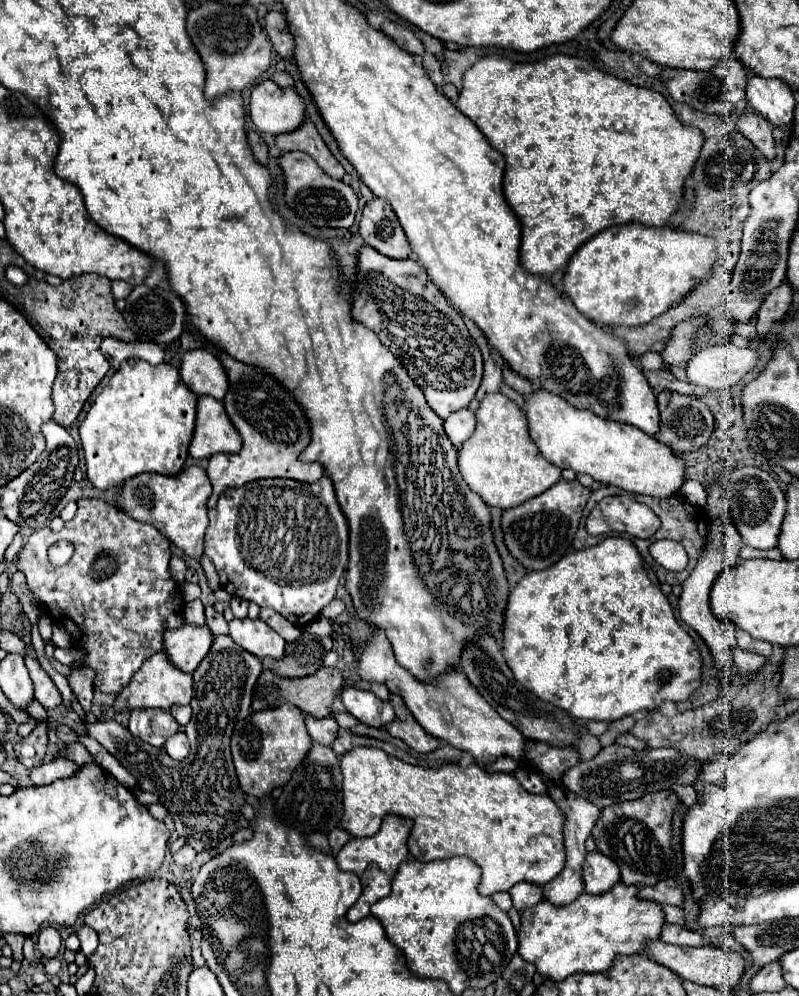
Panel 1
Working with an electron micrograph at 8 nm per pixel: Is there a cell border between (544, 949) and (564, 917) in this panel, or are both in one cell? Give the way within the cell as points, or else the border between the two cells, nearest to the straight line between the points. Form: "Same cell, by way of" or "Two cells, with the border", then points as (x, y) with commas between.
Same cell, by way of (540, 948)

